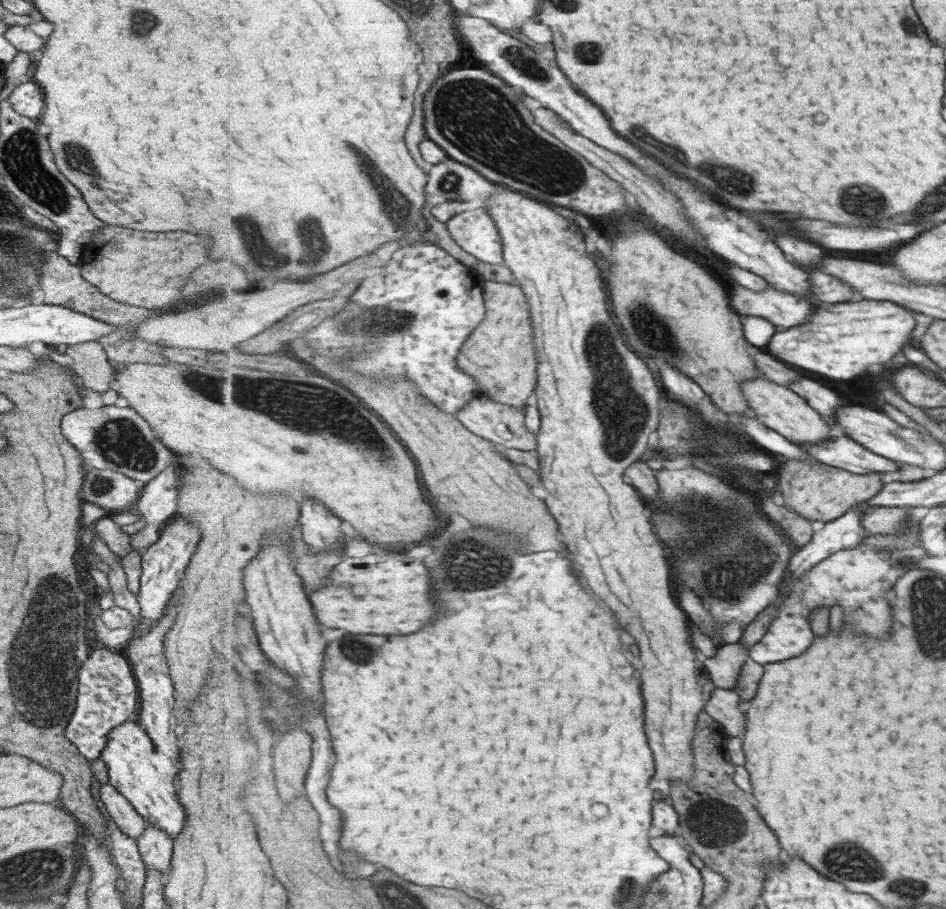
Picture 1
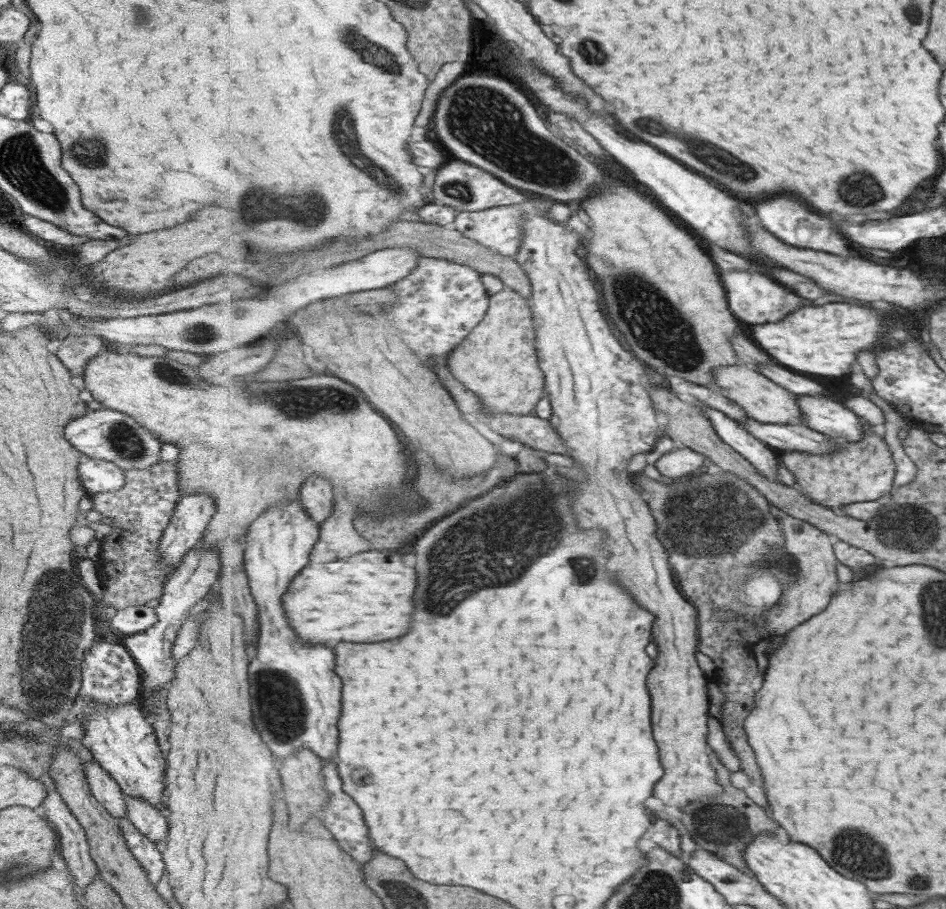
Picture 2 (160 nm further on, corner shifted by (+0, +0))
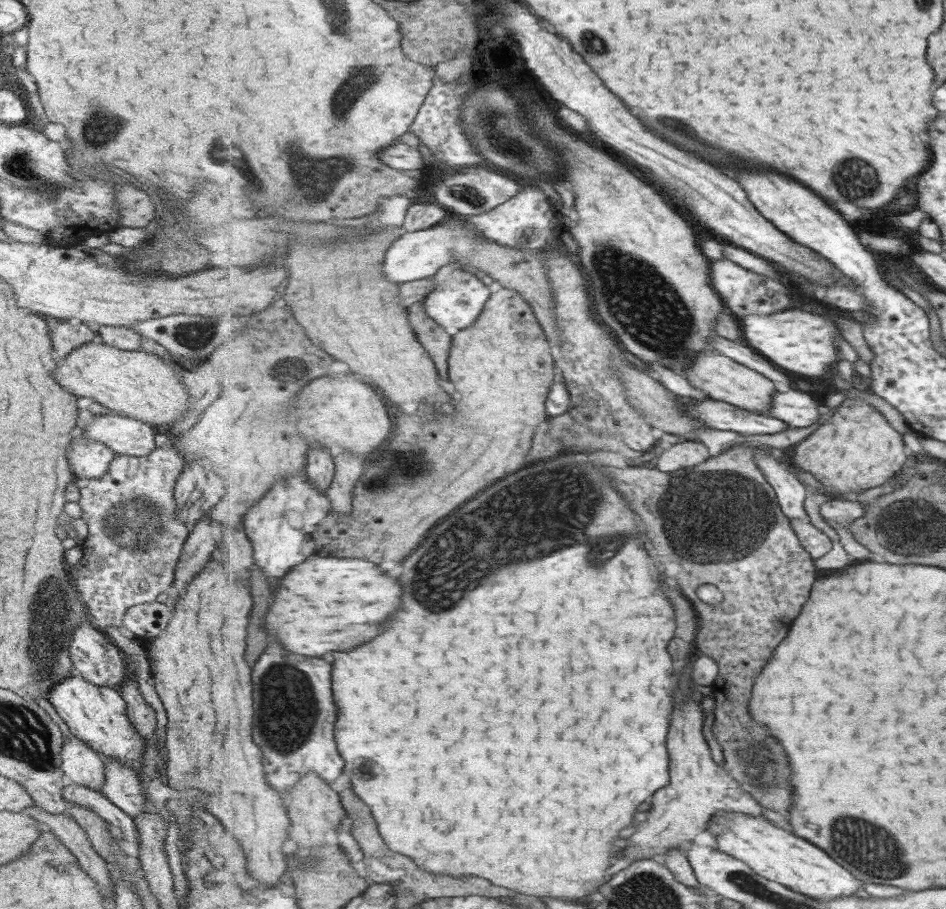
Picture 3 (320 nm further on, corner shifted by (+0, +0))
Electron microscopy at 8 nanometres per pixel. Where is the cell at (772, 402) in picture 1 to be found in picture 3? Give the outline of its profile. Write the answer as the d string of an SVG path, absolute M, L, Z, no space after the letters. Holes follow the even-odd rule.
M717 349L699 351L692 367L683 372L687 380L699 390L704 390L710 398L723 401L745 410L767 414L775 399L775 386L769 378L756 370L723 355Z

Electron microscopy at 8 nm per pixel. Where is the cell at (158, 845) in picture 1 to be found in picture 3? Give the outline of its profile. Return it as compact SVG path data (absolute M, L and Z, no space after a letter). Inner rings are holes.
M103 757L104 783L100 792L115 807L132 818L144 808L144 795L138 775L134 770L117 762L113 757Z

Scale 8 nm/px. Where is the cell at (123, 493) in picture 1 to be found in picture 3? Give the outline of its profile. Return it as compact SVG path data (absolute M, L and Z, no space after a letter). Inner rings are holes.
M76 430L66 448L66 459L77 477L99 478L109 466L114 452L102 442L86 439Z

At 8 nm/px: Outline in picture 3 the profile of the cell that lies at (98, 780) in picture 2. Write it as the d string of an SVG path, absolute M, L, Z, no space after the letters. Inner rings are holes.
M70 735L62 738L59 756L62 774L67 782L99 790L104 783L104 764L92 748Z

